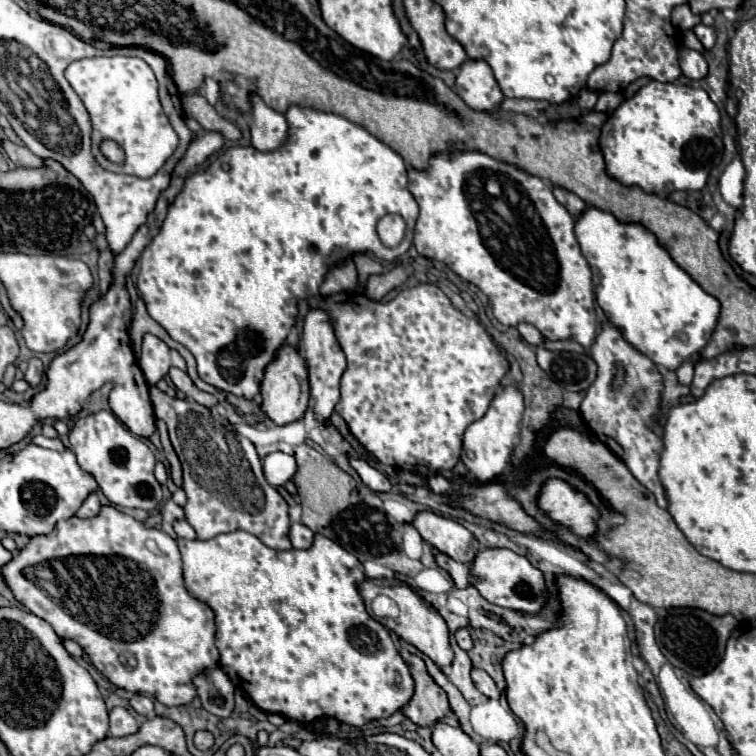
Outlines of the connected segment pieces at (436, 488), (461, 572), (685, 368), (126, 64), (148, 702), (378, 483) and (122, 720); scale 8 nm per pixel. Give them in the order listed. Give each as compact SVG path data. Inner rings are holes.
M436 474L427 478L427 487L435 493L442 493L448 491L452 484L441 474Z
M438 553L436 555L436 563L438 563L438 567L442 567L444 571L448 571L450 575L452 575L452 579L454 579L454 583L458 585L458 587L466 587L468 585L468 565L464 565L464 563L458 563L458 561L454 561L454 559L450 559L448 555L444 555L444 553Z
M690 361L682 363L682 365L676 369L676 377L678 377L678 383L680 383L680 385L690 385L692 375L694 375L694 365L692 365Z
M138 57L80 59L66 69L66 79L86 105L90 119L94 121L92 153L104 169L136 177L152 177L178 147L178 135L174 133L168 117L162 113L158 101L156 77L142 59ZM104 139L116 141L122 147L124 151L122 165L116 165L102 155L100 143Z
M136 693L136 695L130 699L130 705L132 705L132 709L134 709L136 713L140 713L140 715L150 715L150 713L154 711L152 699L148 699L146 695L140 695L140 693Z
M348 455L348 461L354 467L354 471L360 475L362 483L368 485L370 489L374 489L374 491L390 491L392 489L390 481L378 469L374 469L372 465L368 465L368 461L356 459L356 457L350 457L350 455Z
M114 707L110 711L110 729L108 733L112 737L124 737L138 731L138 721L128 713L124 707Z

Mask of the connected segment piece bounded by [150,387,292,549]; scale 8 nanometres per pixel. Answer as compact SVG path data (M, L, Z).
M150 387L154 413L158 419L162 419L168 425L168 433L172 439L172 445L182 461L184 467L184 491L188 495L188 503L184 505L186 521L196 529L198 539L212 539L220 533L228 531L248 531L256 535L264 545L272 549L290 549L292 543L288 539L288 503L282 499L282 495L266 481L260 469L260 457L256 453L256 447L250 439L236 433L226 419L218 415L218 419L212 417L212 411L204 405L198 405L196 401L186 399L172 399L166 393L162 393L158 387Z

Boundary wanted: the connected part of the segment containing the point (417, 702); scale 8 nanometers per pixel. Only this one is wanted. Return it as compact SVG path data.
M410 655L408 659L410 673L414 677L416 689L414 697L406 703L402 713L416 725L428 727L436 723L440 717L450 713L450 705L446 705L446 693L434 685L434 679L426 673L424 661L418 655Z

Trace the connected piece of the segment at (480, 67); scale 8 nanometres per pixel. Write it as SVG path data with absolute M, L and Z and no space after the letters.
M472 59L466 61L456 75L456 93L476 111L492 111L506 99L490 65Z

